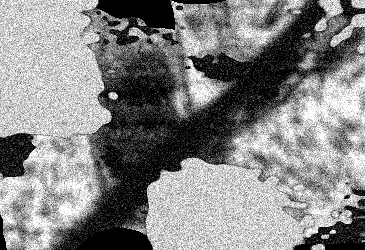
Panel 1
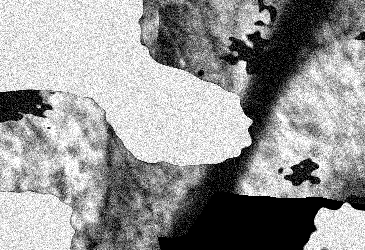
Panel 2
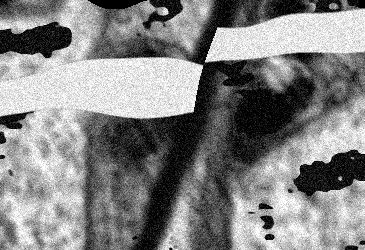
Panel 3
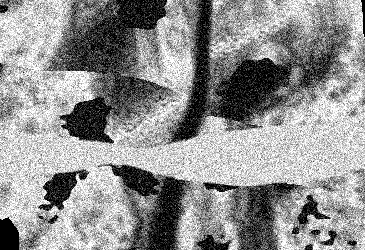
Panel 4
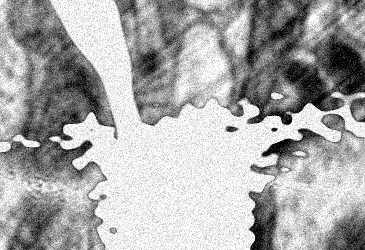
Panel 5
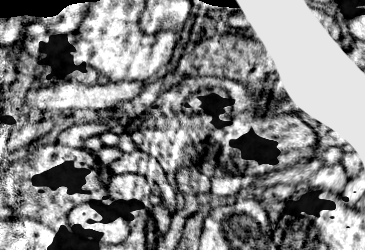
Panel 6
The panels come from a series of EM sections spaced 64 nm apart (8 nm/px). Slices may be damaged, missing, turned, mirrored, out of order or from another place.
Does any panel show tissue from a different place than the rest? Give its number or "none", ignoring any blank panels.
6

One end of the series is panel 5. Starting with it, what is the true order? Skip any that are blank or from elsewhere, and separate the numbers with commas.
5, 2, 3, 4, 1

